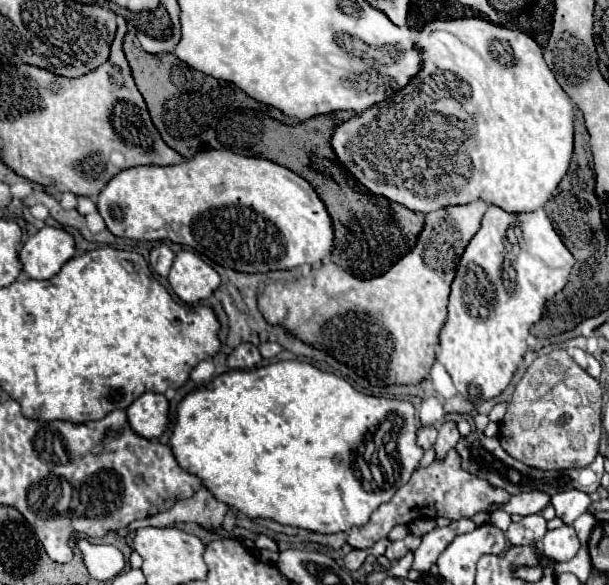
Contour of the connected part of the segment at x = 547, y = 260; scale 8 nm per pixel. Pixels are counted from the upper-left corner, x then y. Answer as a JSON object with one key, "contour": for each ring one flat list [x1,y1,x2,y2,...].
{"contour":[[489,204,481,228,469,240,455,272,449,294,447,320,439,332,437,360,447,368,453,384,467,400,489,400,501,394,511,382,519,362,527,352,529,328,541,318,547,298,555,296,569,278,575,260,565,248,553,224,543,208,525,214,505,212,503,208]]}

